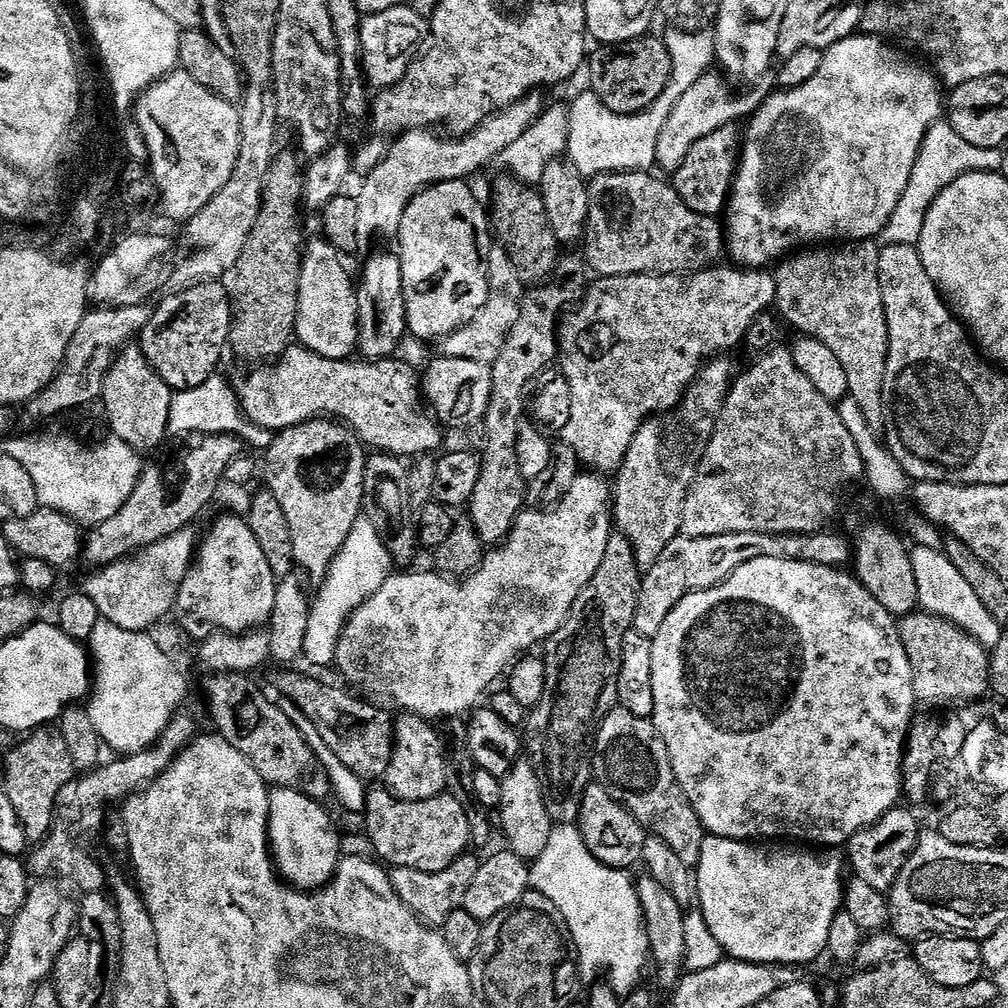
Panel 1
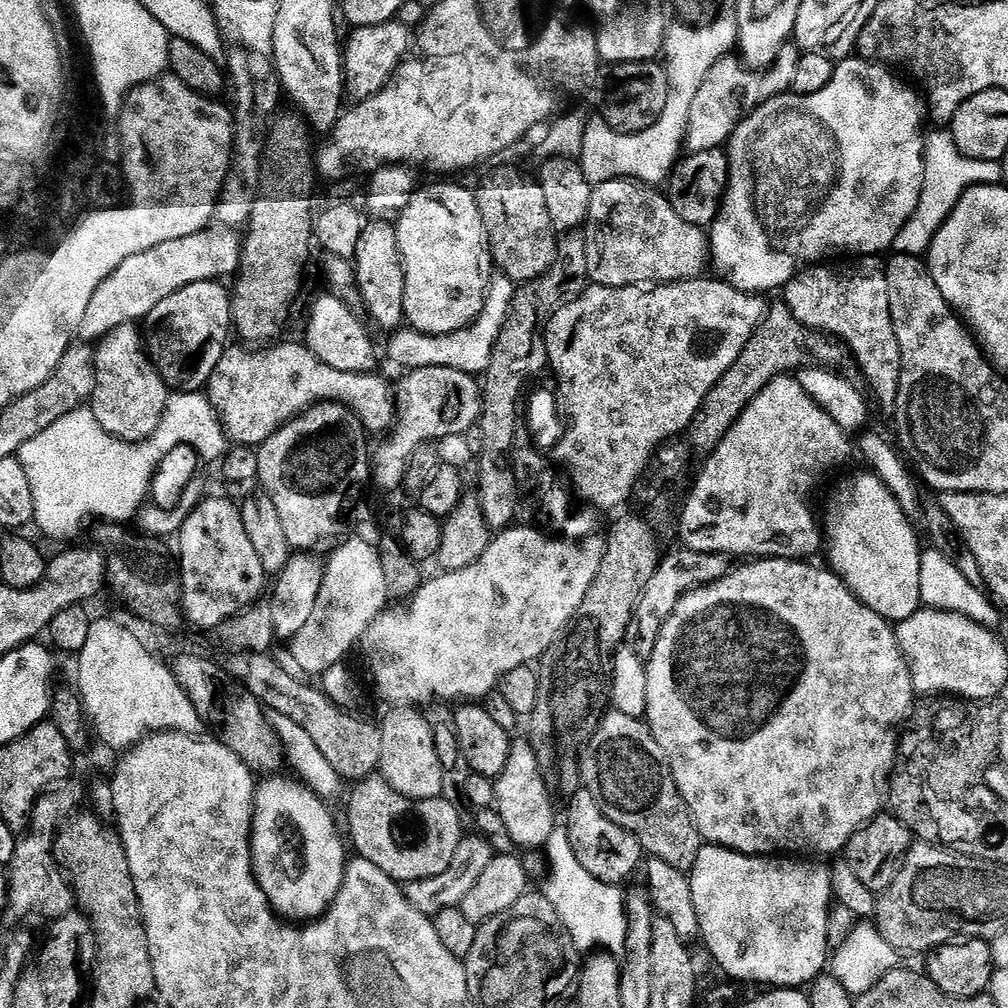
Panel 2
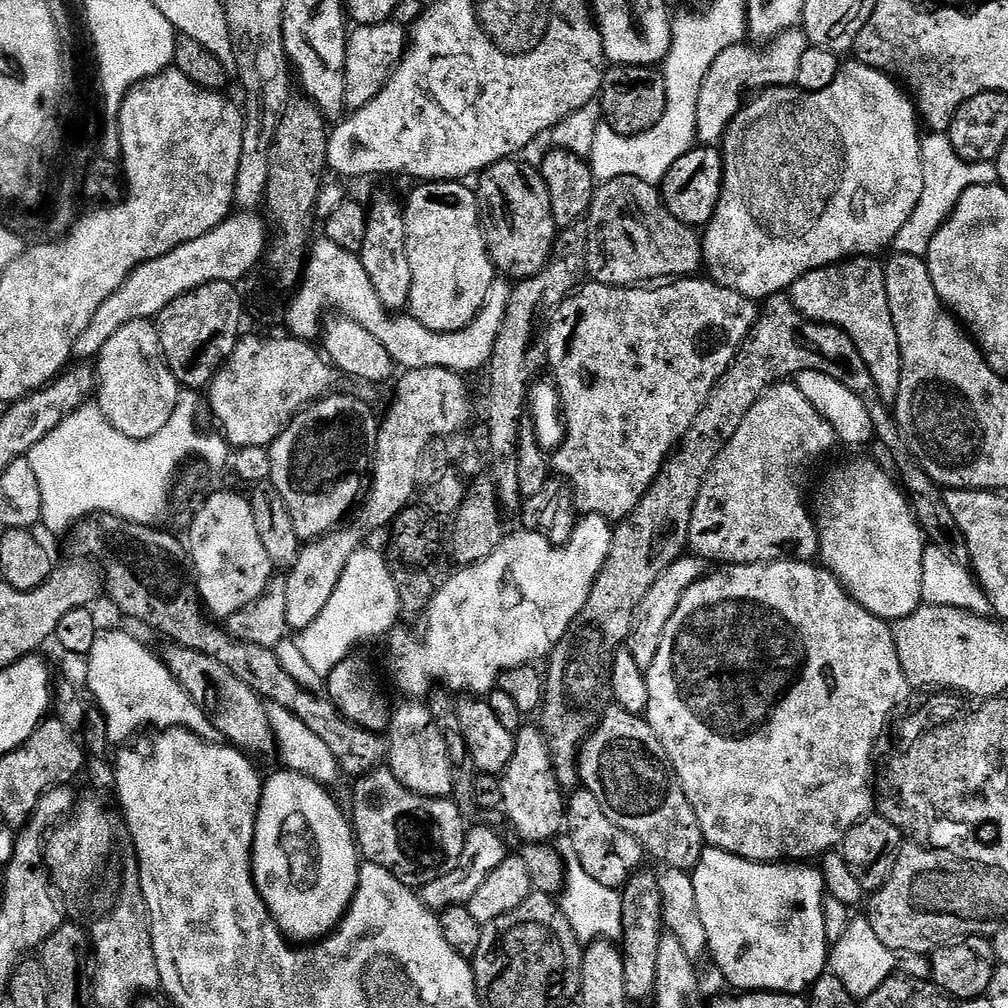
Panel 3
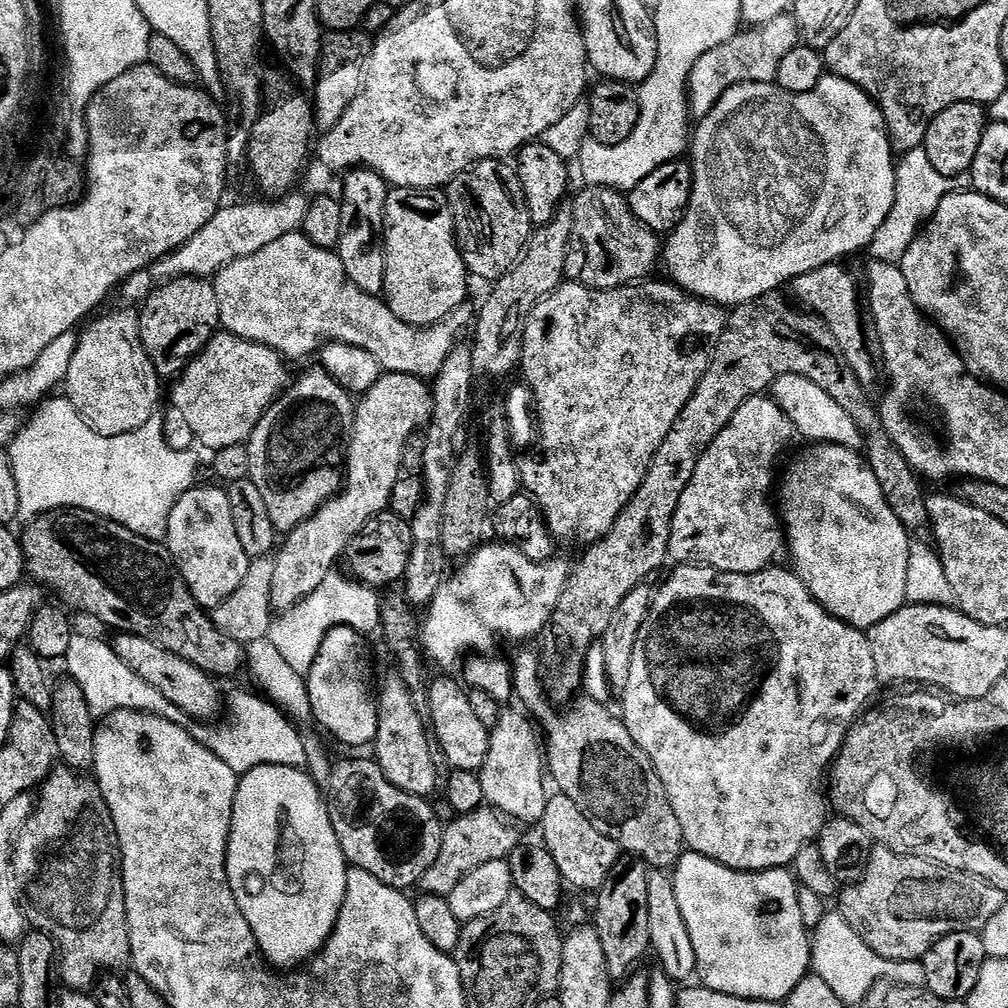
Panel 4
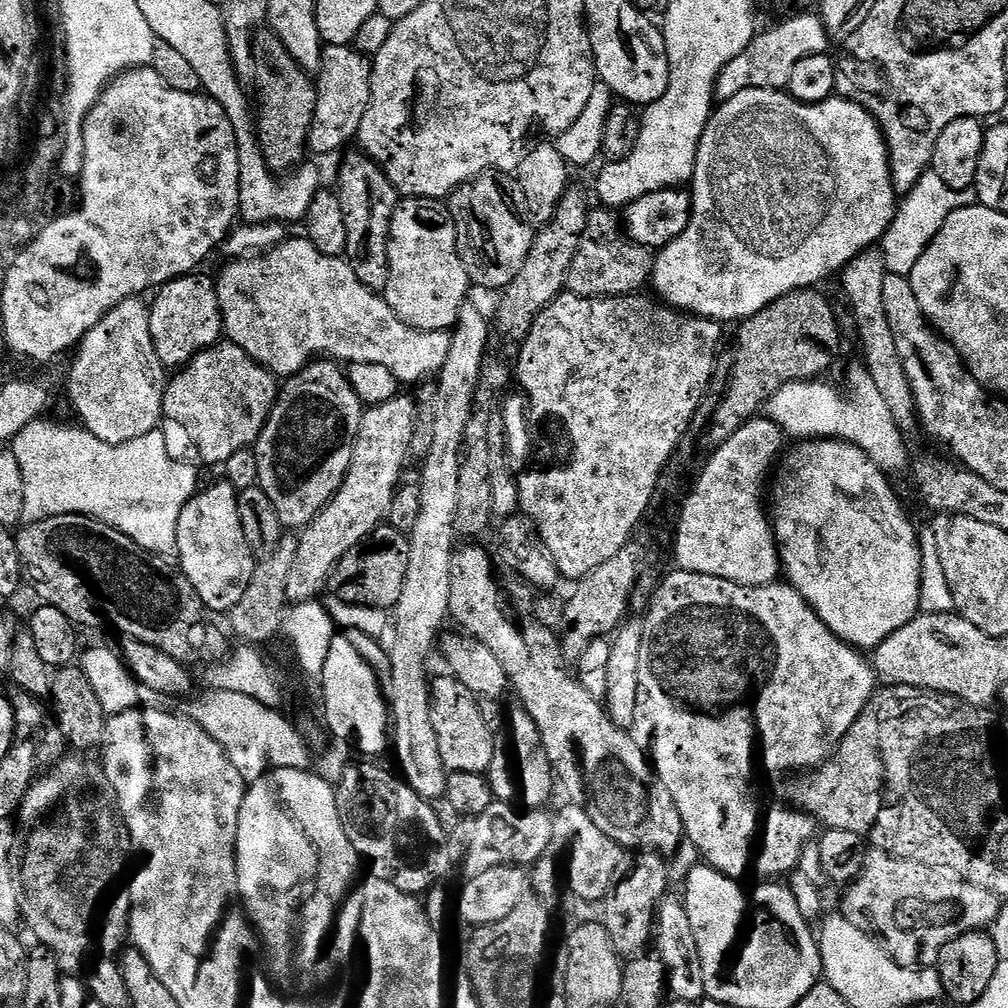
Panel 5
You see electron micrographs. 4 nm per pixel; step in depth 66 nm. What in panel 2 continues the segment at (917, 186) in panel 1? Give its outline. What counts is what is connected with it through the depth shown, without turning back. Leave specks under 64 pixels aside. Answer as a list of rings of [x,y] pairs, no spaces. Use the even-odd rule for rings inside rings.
[[[951,131],[927,133],[924,140],[924,188],[912,217],[902,226],[892,248],[902,255],[923,257],[932,244],[932,236],[969,188],[977,184],[1000,184],[1005,165],[998,160],[979,160],[961,155]]]

